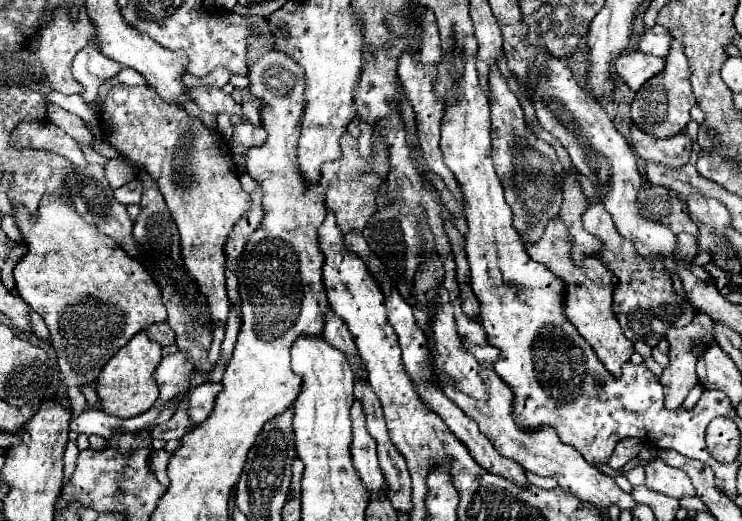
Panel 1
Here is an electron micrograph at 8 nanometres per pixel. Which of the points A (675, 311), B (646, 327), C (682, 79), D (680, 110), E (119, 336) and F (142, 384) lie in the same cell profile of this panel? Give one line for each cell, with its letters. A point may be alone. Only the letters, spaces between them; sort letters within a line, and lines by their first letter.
A B
C D
E
F

